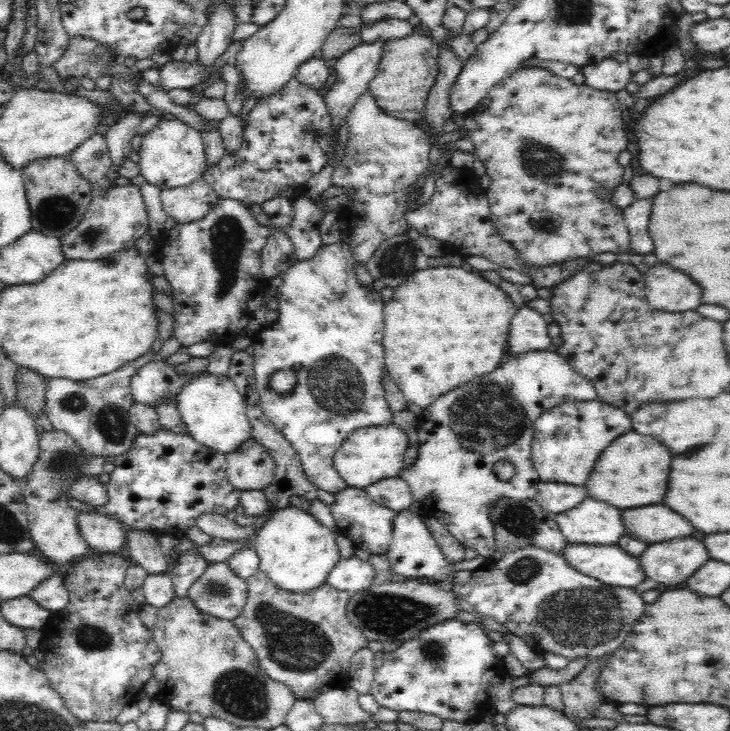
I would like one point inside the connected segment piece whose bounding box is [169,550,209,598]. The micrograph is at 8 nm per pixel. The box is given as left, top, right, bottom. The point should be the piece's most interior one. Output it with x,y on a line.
189,567

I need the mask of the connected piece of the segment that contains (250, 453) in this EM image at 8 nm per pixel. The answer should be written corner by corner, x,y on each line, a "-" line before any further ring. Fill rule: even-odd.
250,438
226,455
227,477
237,490
262,490
275,479
276,463
268,448

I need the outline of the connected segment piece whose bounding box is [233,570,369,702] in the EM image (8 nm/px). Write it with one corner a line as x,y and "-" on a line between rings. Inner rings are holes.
258,571
247,578
247,603
243,613
233,622
244,640
252,647
258,664
276,682
285,684
297,700
314,701
328,689
348,683
351,657
361,648
368,646
368,637
356,628
346,614
350,594
328,586
316,586
308,592
290,592
276,586
265,573

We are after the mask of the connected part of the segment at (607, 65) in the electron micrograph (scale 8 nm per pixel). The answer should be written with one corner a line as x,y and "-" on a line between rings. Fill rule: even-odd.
610,58
580,66
579,70
585,77
585,86
613,93
624,90
634,77
634,73
628,69
626,63
620,63

